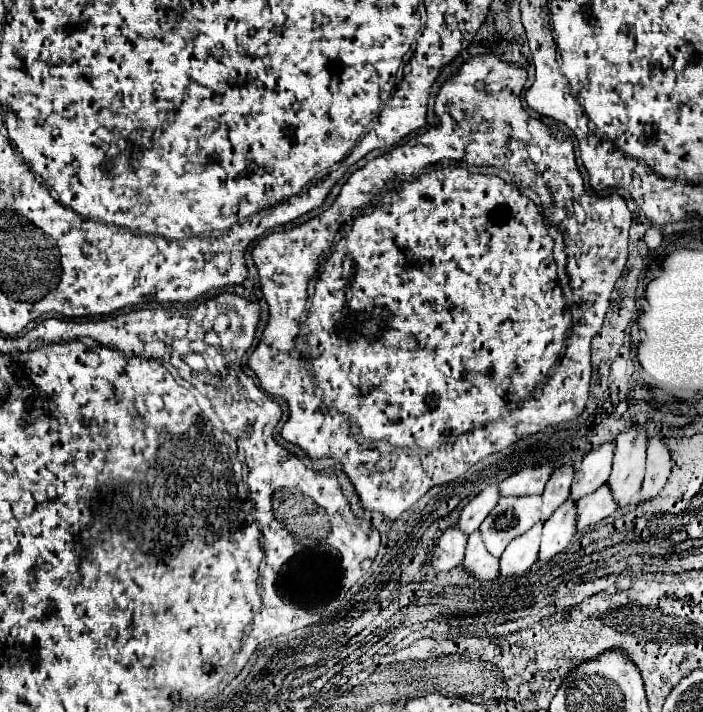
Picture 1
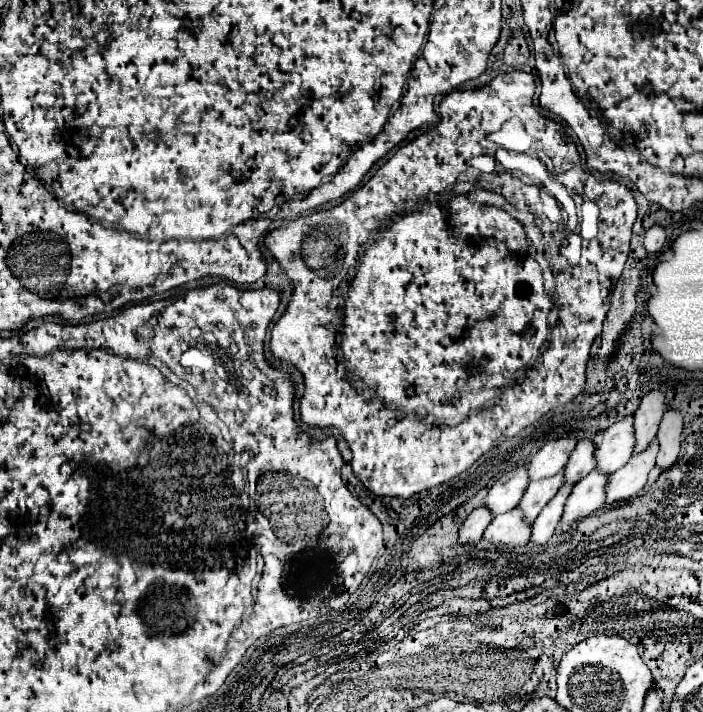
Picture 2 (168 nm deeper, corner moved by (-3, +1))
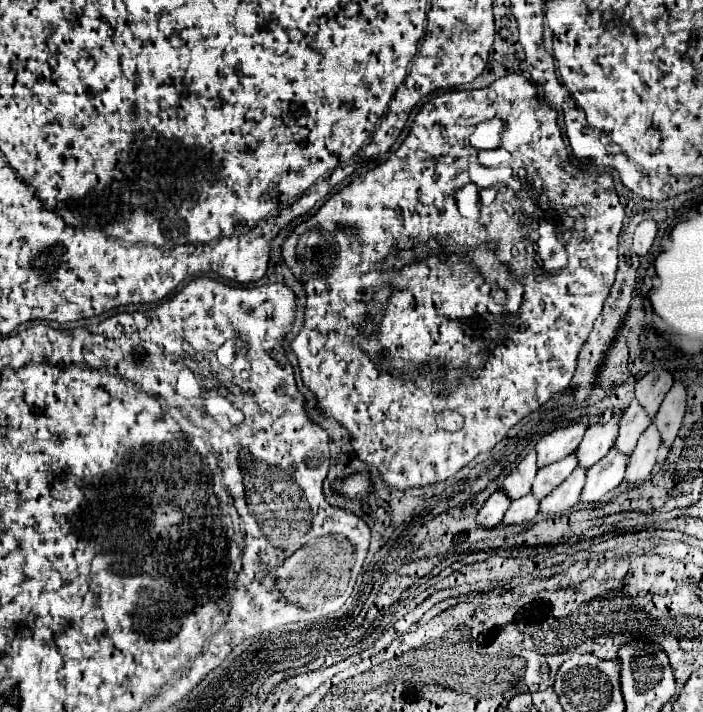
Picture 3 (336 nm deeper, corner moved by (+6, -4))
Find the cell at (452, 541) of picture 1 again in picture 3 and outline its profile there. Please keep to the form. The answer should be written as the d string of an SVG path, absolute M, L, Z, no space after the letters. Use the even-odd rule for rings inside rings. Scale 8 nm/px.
M497 490L495 494L491 494L491 498L485 502L481 512L477 514L477 522L481 522L485 528L493 528L503 520L509 506L511 506L511 498L507 496L507 492Z

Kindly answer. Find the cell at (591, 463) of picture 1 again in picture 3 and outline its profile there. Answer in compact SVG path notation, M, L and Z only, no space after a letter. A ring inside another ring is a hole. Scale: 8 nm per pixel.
M637 398L631 400L629 408L623 414L621 428L619 428L619 438L615 442L615 448L619 448L623 454L631 454L637 444L637 436L653 424L653 418L647 414L647 410L637 402Z

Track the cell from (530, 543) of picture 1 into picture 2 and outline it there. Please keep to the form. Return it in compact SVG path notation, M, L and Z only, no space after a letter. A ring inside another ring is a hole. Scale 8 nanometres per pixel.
M564 485L560 487L558 495L554 495L554 499L542 509L542 513L536 517L534 525L532 525L532 535L530 535L530 543L540 549L548 543L548 539L554 535L556 531L556 525L560 521L560 515L562 515L562 509L564 509L564 501L570 493L572 485Z

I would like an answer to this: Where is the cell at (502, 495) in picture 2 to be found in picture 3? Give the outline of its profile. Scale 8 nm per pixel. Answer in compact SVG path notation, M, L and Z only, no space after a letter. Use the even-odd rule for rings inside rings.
M531 450L521 462L519 466L513 470L513 474L509 474L503 480L503 490L507 494L511 494L513 500L517 500L519 496L525 496L531 486L533 486L533 478L537 474L537 454L535 450Z

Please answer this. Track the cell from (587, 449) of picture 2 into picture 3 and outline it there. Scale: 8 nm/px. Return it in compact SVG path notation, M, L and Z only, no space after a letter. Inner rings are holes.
M613 416L607 424L589 426L581 446L577 448L579 466L591 468L613 448L619 434L619 422L621 422L621 416Z

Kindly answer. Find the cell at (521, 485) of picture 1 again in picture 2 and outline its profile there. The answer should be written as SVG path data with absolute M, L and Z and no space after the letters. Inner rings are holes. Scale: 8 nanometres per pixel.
M572 437L548 441L528 463L528 479L538 481L538 479L548 479L560 473L574 447L576 447L576 439Z

